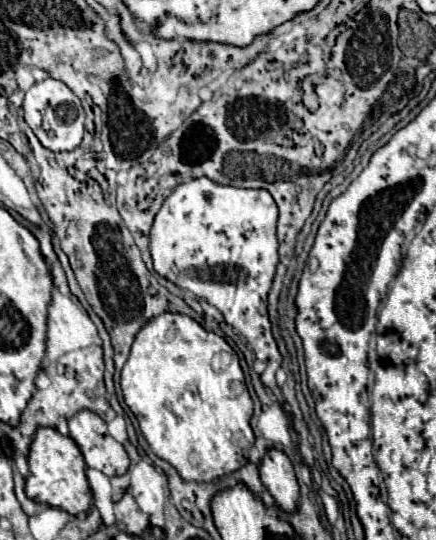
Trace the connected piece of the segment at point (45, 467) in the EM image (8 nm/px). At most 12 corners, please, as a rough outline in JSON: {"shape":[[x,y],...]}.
{"shape":[[36,430],[28,498],[74,516],[92,494],[70,436]]}

